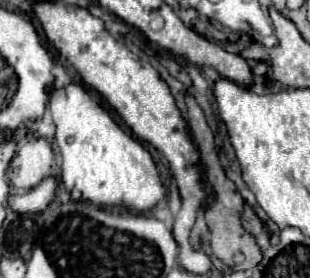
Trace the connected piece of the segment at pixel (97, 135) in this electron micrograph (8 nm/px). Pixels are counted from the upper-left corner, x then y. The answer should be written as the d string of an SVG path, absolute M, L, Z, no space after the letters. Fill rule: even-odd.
M79 83L53 89L49 109L57 125L55 141L63 155L61 181L71 199L119 205L145 213L165 197L165 185L151 153L127 135Z

